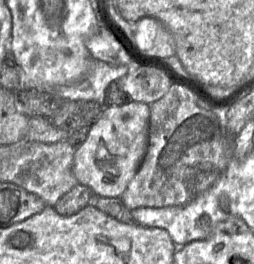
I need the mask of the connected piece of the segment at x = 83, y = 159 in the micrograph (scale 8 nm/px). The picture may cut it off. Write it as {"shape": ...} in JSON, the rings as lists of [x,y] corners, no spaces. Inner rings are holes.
{"shape":[[[130,101],[120,106],[107,106],[98,120],[89,128],[84,144],[75,151],[73,172],[79,184],[90,188],[94,195],[101,197],[120,198],[128,184],[139,170],[148,148],[150,106]]]}

